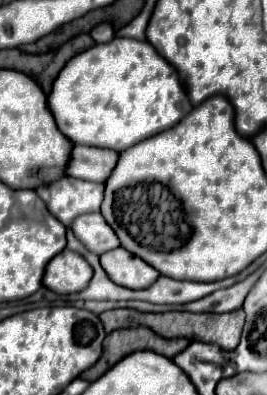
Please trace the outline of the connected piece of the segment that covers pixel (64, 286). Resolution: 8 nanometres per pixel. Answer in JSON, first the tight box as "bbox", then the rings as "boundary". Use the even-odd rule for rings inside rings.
{"bbox":[43,250,91,294],"boundary":[[[63,250],[57,254],[45,270],[43,284],[57,294],[71,294],[83,290],[91,280],[91,264],[77,252]]]}

